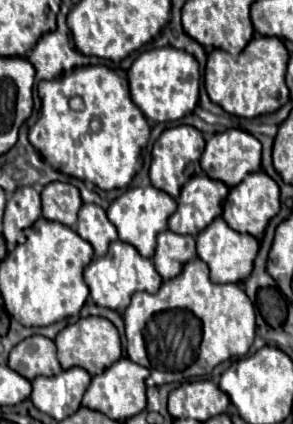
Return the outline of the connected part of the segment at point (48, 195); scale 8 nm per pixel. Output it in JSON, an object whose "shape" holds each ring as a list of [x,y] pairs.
{"shape":[[[52,182],[42,190],[42,216],[46,220],[74,228],[80,206],[80,192],[68,182]]]}

